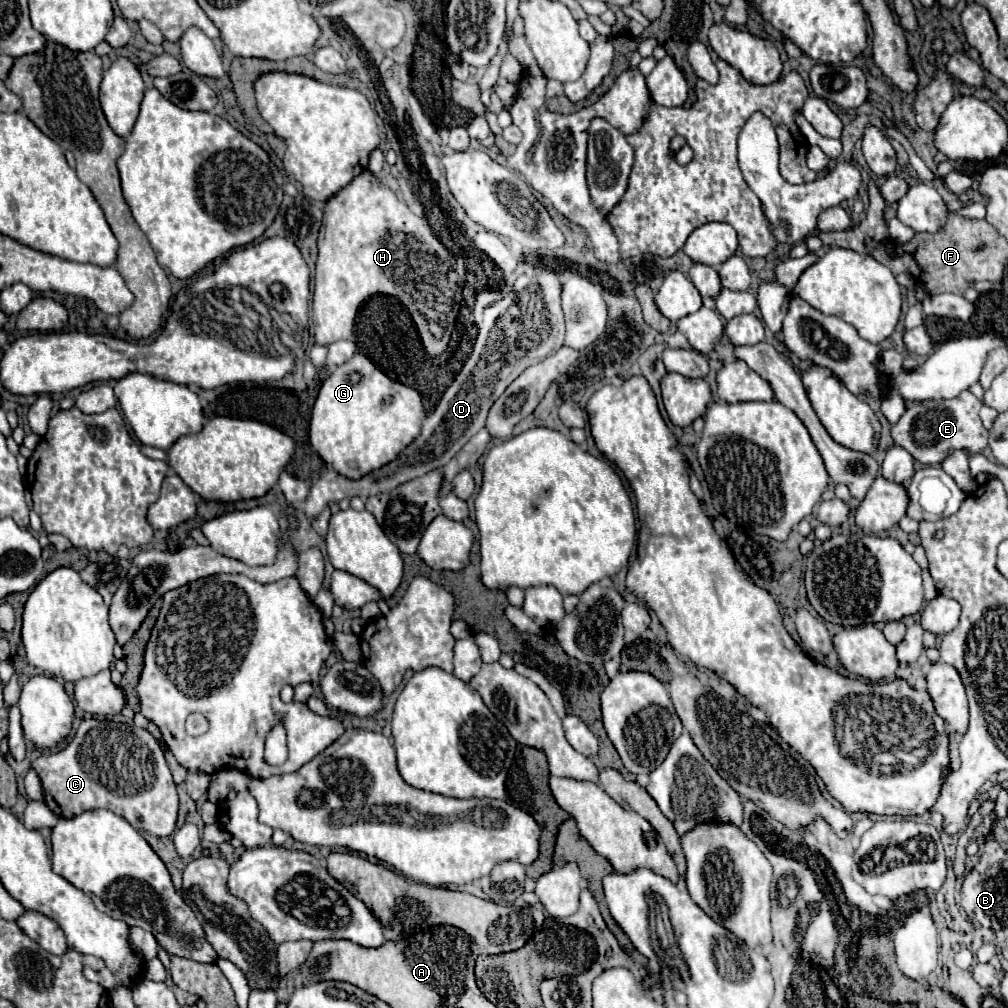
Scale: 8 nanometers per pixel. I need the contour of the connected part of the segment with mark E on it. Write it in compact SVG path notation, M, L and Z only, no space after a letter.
M964 390L952 400L914 402L892 426L892 438L904 450L912 452L912 458L924 466L942 464L944 458L954 450L978 454L988 446L988 430L982 426L982 420L978 416L980 408L982 402L970 390Z

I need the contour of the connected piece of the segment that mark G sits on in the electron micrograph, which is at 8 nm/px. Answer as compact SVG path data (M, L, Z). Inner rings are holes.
M362 352L336 366L322 382L310 420L310 444L320 458L342 476L360 478L394 460L420 432L424 420L420 394L400 382L390 380Z

